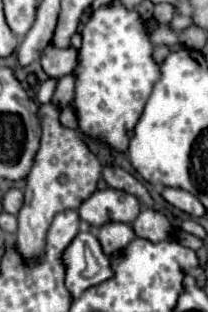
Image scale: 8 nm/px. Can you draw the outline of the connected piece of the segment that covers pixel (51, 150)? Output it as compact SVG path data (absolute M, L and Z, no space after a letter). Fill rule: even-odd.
M53 103L39 107L41 115L41 147L33 159L33 167L25 177L25 203L17 213L19 231L17 231L17 249L25 259L39 257L45 247L45 235L55 213L67 209L79 209L79 205L97 189L101 177L101 163L89 151L87 143L79 137L77 131L67 129L59 121L59 109Z

